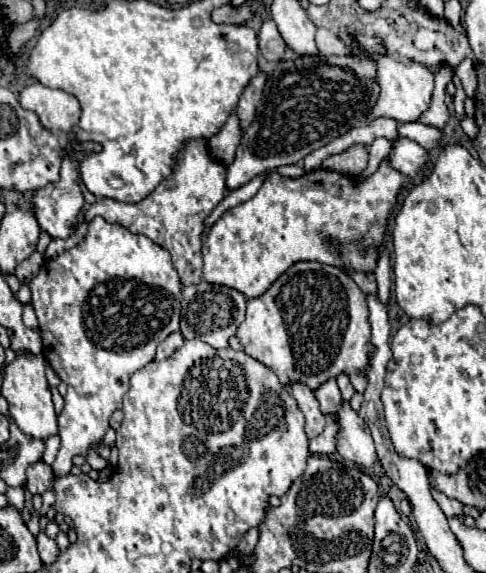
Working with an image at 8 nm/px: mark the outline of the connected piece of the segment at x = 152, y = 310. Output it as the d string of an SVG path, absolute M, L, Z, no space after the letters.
M95 218L89 224L85 240L53 260L47 260L29 288L33 294L31 306L39 320L45 360L67 384L67 394L63 396L65 406L59 414L61 448L53 462L53 470L57 474L69 474L73 456L85 456L89 446L105 436L111 414L121 408L123 396L129 390L131 374L147 366L155 358L155 348L171 332L179 330L181 280L165 248L157 246L147 236L129 232L121 224Z

